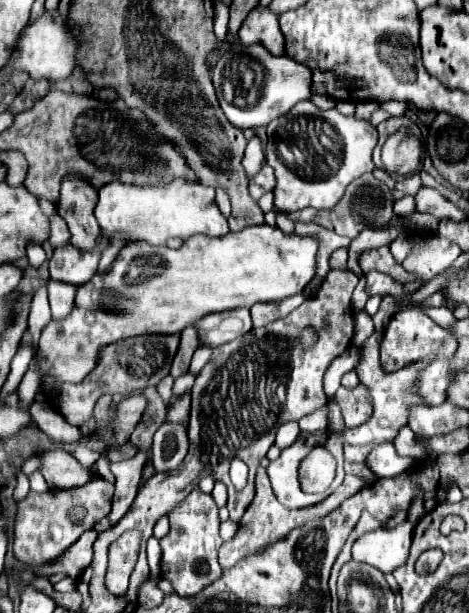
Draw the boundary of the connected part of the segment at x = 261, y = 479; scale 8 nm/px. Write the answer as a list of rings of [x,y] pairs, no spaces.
[[[258,468],[256,472],[256,496],[252,500],[252,504],[248,506],[248,510],[244,512],[242,520],[240,520],[240,528],[238,532],[234,534],[232,540],[224,542],[222,548],[220,548],[220,566],[222,568],[232,568],[234,564],[238,564],[242,558],[248,558],[248,556],[254,556],[256,552],[264,550],[266,546],[286,538],[294,528],[302,526],[308,522],[308,518],[322,518],[324,514],[332,512],[336,506],[340,506],[346,498],[354,496],[358,492],[358,478],[356,476],[346,476],[346,480],[342,482],[342,486],[332,492],[326,500],[314,504],[314,506],[306,506],[306,508],[298,508],[298,510],[286,510],[278,500],[276,496],[272,494],[272,486],[270,486],[270,480],[268,480],[268,474],[266,474],[266,468]]]

